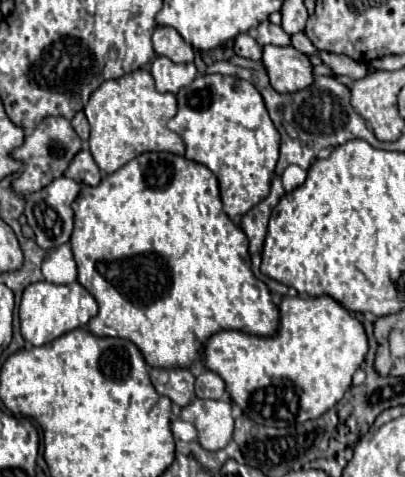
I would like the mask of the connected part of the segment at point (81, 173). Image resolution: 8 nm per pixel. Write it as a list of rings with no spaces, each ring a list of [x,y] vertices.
[[[83,148],[81,152],[75,154],[69,168],[65,170],[65,176],[73,178],[79,184],[89,184],[89,186],[97,186],[97,182],[101,182],[101,170],[95,164],[95,160],[87,148]]]

